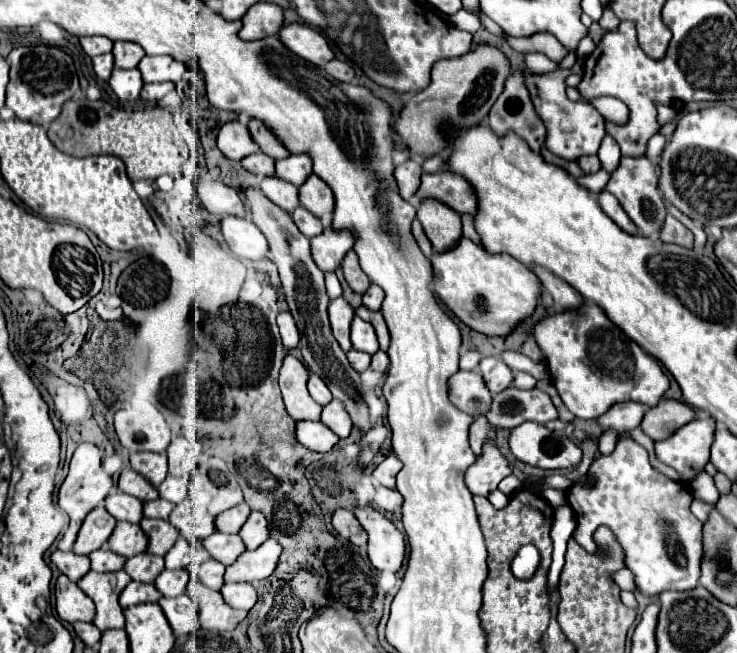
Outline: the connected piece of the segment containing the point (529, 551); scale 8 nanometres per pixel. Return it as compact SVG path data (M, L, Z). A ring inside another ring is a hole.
M528 544L517 551L517 555L511 563L511 571L513 571L515 577L527 581L527 579L533 577L533 573L535 573L535 569L538 568L539 564L538 550L533 545Z

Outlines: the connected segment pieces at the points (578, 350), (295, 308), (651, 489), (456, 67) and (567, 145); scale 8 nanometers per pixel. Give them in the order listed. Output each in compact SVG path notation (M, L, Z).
M597 305L545 317L535 327L533 337L545 355L559 397L577 419L597 419L623 399L651 409L659 405L669 389L669 379L659 361L617 329Z
M247 189L245 199L247 199L247 205L251 207L251 213L253 213L251 221L259 227L259 231L269 241L269 259L279 269L279 277L281 277L281 285L283 285L283 293L285 293L289 311L291 311L291 315L299 327L299 333L301 333L299 347L301 347L305 365L309 367L311 373L319 375L325 381L325 385L329 387L333 397L339 399L347 407L353 427L359 427L361 435L365 435L373 427L373 423L369 417L369 407L361 397L361 375L355 373L355 369L351 369L345 353L341 351L339 343L335 341L335 337L331 333L331 325L329 325L329 317L327 317L329 297L325 293L325 279L323 279L323 273L317 269L317 265L311 259L309 239L291 221L291 215L285 213L283 209L279 209L277 205L273 205L265 195L259 193L259 189Z
M621 439L615 447L615 451L607 457L599 457L593 461L591 475L597 477L597 485L593 489L583 489L583 485L575 485L569 489L567 497L565 492L549 488L541 492L541 496L553 507L569 503L575 509L577 527L573 531L573 539L587 551L595 553L599 550L593 541L593 533L599 525L607 525L619 545L625 551L625 567L633 573L635 589L641 591L641 595L659 595L663 591L689 591L699 581L699 565L703 559L703 535L701 527L703 523L695 519L695 515L689 511L689 505L693 501L687 487L681 487L681 483L665 477L649 463L649 453L645 447L631 439Z
M479 45L477 49L465 53L465 57L441 59L433 65L431 85L419 93L415 93L401 109L397 121L393 123L395 141L405 143L409 149L409 157L433 157L447 147L447 139L441 133L441 125L459 125L471 127L481 123L493 101L503 93L503 83L511 73L511 63L507 55L493 45Z
M578 59L575 65L568 70L557 69L553 73L545 73L545 75L531 75L527 73L527 87L531 91L531 99L535 105L535 111L539 113L539 117L543 119L545 127L547 127L547 141L545 147L567 161L577 161L583 155L597 155L599 145L603 141L603 137L607 135L605 131L605 119L597 113L597 109L585 101L569 101L565 95L565 77L575 72L582 74L584 69L584 61Z

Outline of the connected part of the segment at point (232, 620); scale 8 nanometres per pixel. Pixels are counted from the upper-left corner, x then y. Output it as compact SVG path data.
M191 579L187 593L197 603L201 613L201 629L207 631L233 631L245 617L247 611L233 609L223 601L223 595L219 591L213 591L205 587L201 581Z

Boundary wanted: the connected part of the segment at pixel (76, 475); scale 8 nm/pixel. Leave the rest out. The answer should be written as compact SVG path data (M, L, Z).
M81 443L77 447L77 451L73 453L73 457L71 457L69 475L67 475L67 479L63 481L63 485L59 489L59 507L65 509L65 513L71 519L69 521L69 529L65 531L65 535L59 541L59 549L61 551L71 551L87 513L93 511L97 505L101 505L105 501L105 497L109 495L111 485L113 485L111 477L101 469L101 451L93 443Z

